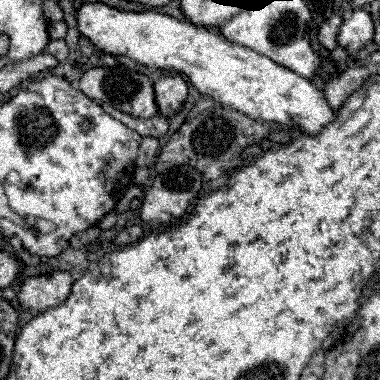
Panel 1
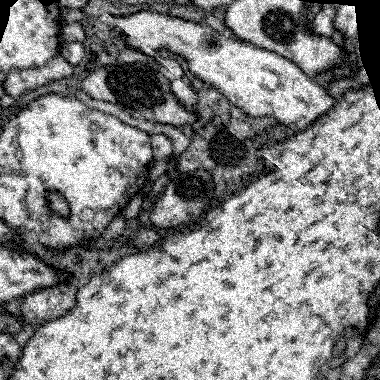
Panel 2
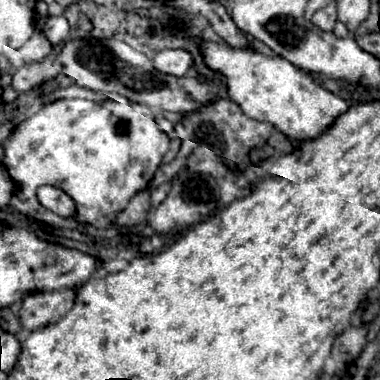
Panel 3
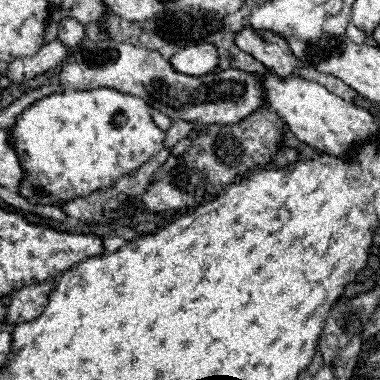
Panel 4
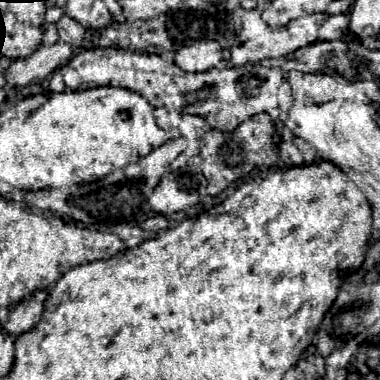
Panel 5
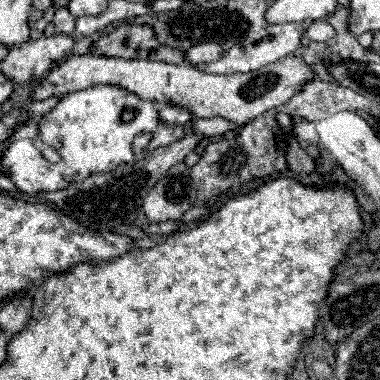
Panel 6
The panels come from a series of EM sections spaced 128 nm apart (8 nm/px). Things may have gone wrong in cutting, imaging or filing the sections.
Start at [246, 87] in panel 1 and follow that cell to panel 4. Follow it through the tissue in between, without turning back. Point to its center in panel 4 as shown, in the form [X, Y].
[318, 118]

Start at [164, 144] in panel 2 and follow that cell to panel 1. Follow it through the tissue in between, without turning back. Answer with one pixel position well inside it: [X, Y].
[149, 148]

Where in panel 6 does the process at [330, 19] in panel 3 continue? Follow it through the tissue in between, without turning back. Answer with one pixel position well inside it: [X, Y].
[320, 30]

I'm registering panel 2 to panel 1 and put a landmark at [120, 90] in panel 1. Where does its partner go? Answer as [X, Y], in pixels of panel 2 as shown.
[130, 98]

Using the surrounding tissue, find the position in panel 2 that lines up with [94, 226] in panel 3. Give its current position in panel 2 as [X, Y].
[90, 223]

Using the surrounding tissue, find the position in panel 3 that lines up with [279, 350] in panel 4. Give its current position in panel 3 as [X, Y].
[291, 356]

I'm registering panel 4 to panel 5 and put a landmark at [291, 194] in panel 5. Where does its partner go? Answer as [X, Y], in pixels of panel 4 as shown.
[291, 197]

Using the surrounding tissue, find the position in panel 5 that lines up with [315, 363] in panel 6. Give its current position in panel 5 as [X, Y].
[305, 371]

